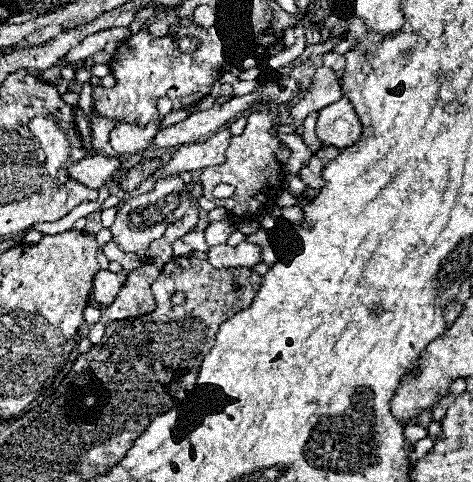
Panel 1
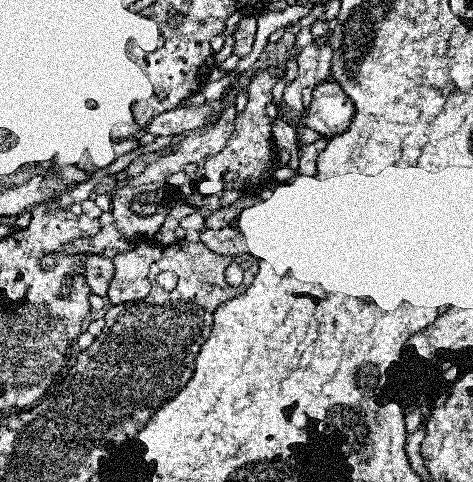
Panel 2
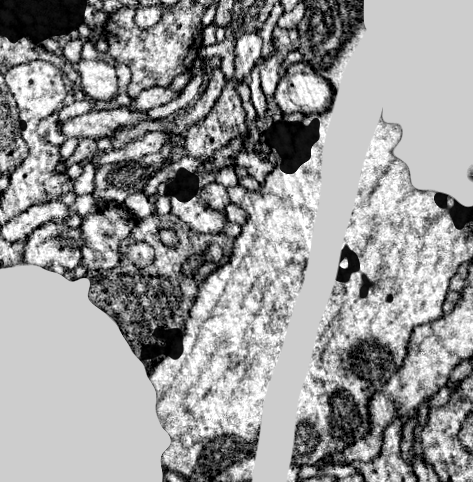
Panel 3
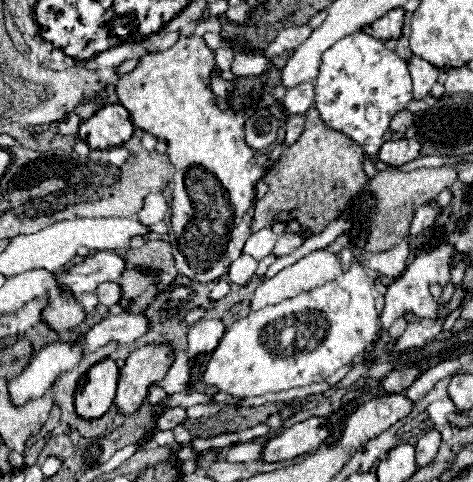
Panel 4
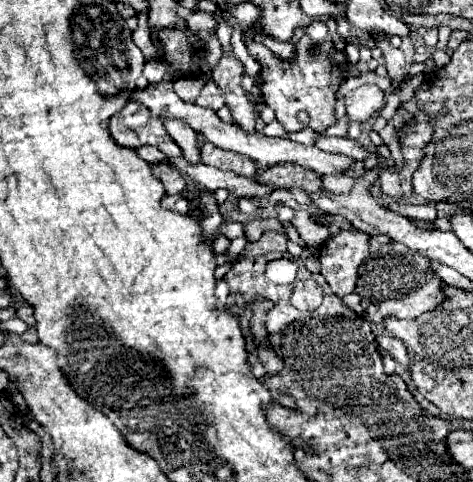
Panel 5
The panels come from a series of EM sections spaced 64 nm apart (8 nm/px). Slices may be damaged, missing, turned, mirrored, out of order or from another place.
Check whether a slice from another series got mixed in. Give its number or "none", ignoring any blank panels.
4

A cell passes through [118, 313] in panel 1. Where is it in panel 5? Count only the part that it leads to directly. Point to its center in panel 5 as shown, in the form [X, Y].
[340, 257]

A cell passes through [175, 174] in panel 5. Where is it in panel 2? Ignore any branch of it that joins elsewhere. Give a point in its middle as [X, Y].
[307, 153]

